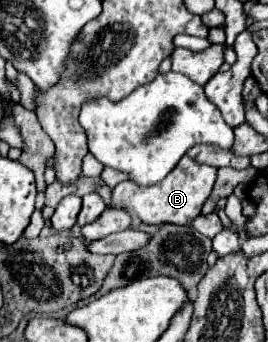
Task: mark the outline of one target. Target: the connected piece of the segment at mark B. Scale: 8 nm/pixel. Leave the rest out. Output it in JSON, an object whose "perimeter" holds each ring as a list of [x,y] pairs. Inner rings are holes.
{"perimeter":[[[182,156],[182,160],[174,166],[174,172],[170,172],[162,182],[150,186],[150,188],[138,188],[132,180],[124,180],[116,184],[112,190],[112,208],[124,208],[128,212],[134,212],[144,224],[190,224],[194,216],[200,214],[202,204],[206,202],[212,186],[216,180],[216,168],[206,164],[196,164],[188,156]]]}

